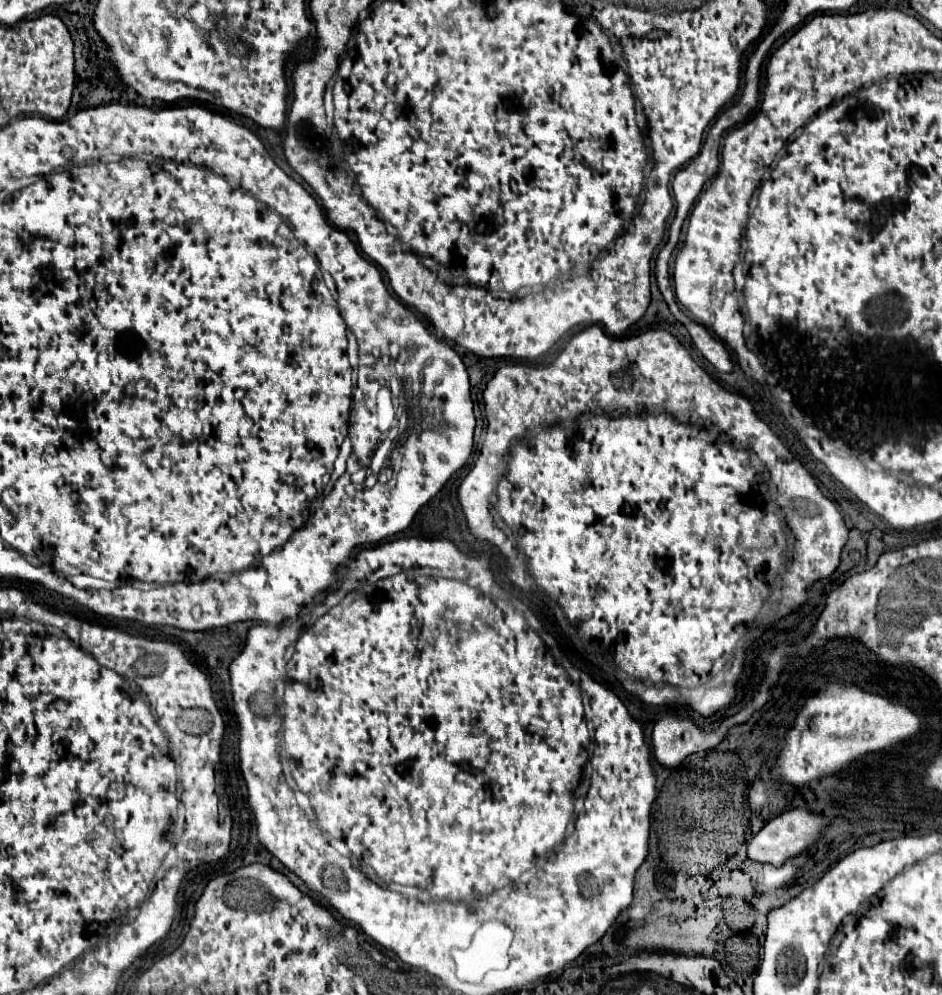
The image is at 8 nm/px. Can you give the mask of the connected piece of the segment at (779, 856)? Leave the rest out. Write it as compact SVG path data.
M804 808L788 810L776 818L772 818L770 822L766 822L764 828L750 840L748 858L752 862L760 862L760 864L782 866L782 862L786 858L798 856L802 850L812 846L816 842L816 838L820 836L820 832L822 832L822 816L816 816Z

